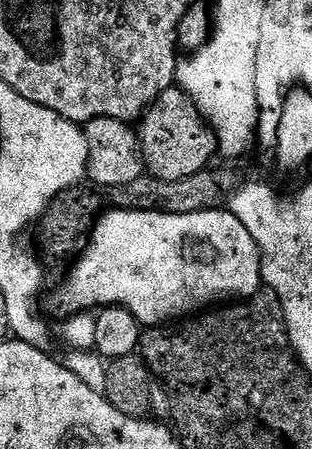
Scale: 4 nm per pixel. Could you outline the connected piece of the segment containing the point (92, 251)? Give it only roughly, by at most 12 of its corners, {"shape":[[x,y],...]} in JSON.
{"shape":[[229,209],[113,210],[50,299],[149,329],[259,294]]}

